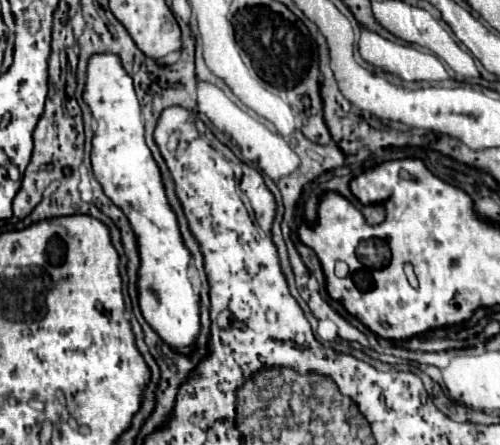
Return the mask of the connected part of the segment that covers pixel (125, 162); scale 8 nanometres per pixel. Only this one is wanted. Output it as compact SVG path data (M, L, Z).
M95 54L89 60L83 98L97 120L91 152L93 174L111 202L125 212L137 234L141 256L139 306L143 318L171 350L189 356L195 350L195 340L201 330L199 296L193 292L187 276L191 252L181 238L177 216L169 206L159 166L145 144L139 100L133 90L133 80L123 70L119 56Z

